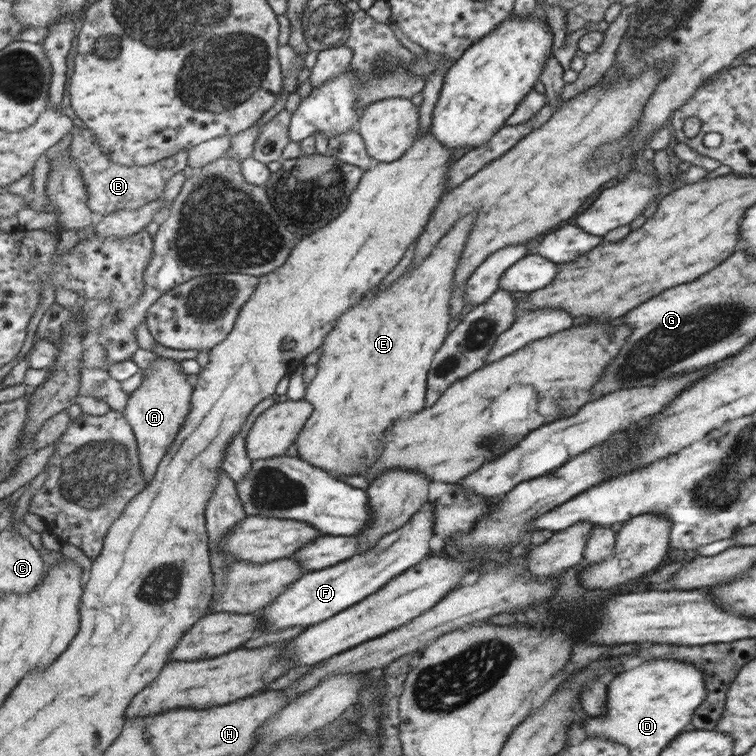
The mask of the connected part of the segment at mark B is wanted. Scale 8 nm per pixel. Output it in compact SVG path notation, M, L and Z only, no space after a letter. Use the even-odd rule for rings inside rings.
M74 126L72 143L69 145L73 161L77 159L77 167L83 175L87 193L89 193L89 209L103 217L112 212L129 209L139 210L159 199L165 193L167 181L175 172L186 172L187 153L180 151L169 158L147 166L125 166L115 163L105 155L97 134L88 127Z

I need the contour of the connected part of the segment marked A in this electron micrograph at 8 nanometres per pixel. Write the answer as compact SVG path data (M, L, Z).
M159 357L155 359L147 369L141 370L144 379L142 383L130 393L127 401L127 408L123 413L130 425L134 428L134 433L137 439L137 448L140 450L142 456L142 473L148 484L154 479L157 474L159 465L166 457L166 454L171 448L171 441L175 438L185 415L189 414L189 394L191 394L191 386L187 382L187 374L183 373L179 363L171 358Z

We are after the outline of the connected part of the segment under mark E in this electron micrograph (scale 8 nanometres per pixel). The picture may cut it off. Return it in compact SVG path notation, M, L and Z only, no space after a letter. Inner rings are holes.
M476 212L463 216L443 235L443 244L419 264L411 274L403 274L389 288L375 292L375 298L363 300L339 320L324 339L321 356L316 362L317 371L305 386L303 399L309 401L312 412L299 429L294 440L297 457L315 468L325 470L329 476L355 476L371 468L381 454L381 436L403 412L417 412L423 408L426 398L426 379L429 378L429 362L446 338L447 302L453 290L455 271L459 266L459 255L465 248L470 226Z

